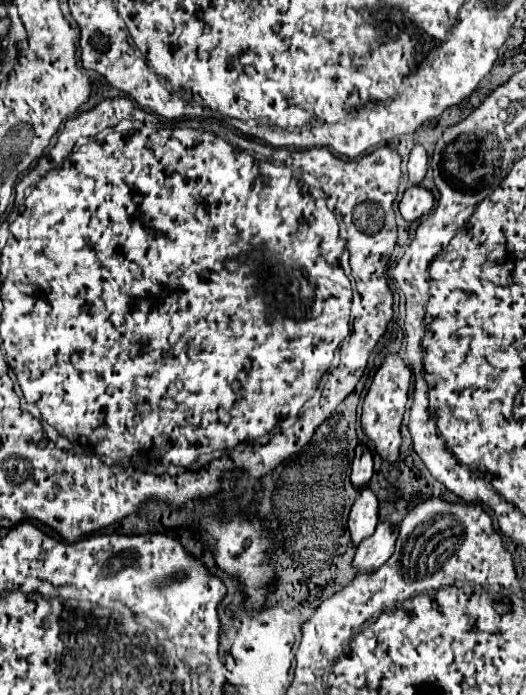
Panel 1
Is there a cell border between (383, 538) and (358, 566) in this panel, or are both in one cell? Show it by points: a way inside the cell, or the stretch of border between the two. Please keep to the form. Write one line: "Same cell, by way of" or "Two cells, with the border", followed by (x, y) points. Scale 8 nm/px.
Same cell, by way of (363, 564)

